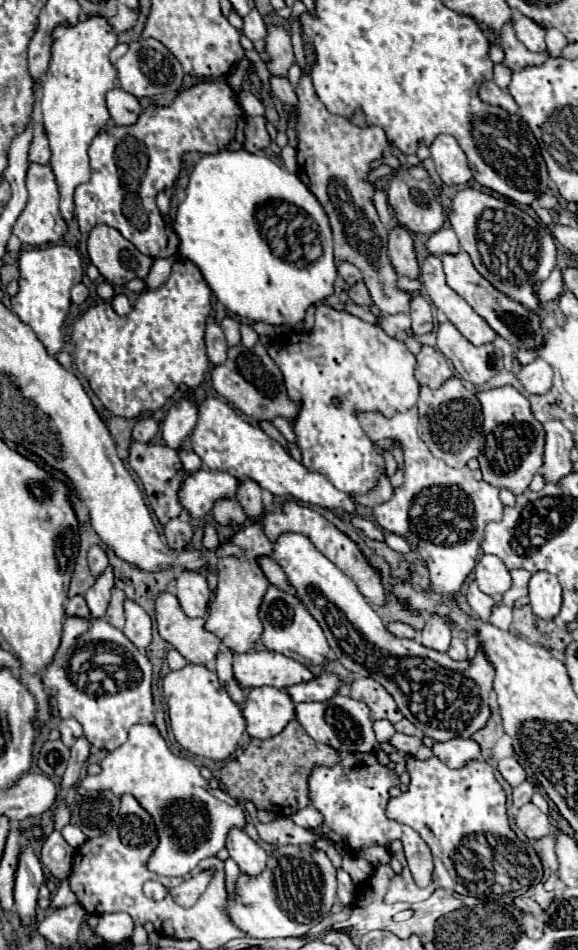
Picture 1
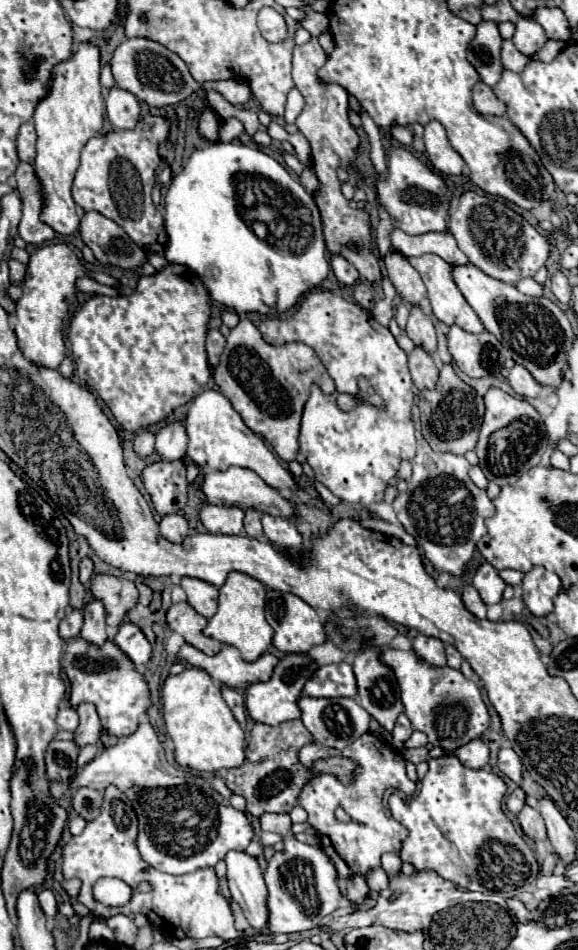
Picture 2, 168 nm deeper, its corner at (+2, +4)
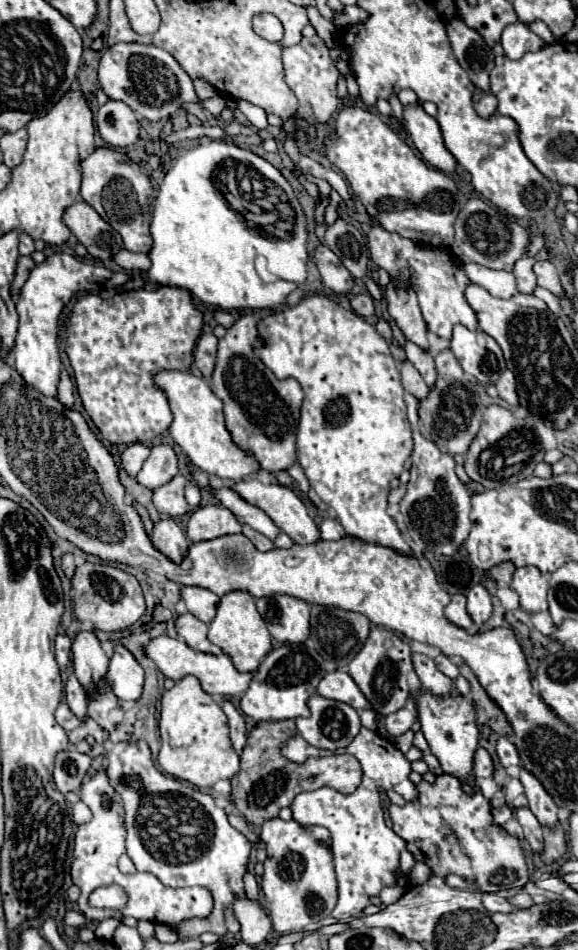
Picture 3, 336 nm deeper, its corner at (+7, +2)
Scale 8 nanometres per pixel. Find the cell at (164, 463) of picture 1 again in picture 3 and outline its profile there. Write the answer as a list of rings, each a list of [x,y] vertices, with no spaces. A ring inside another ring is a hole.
[[[177,475],[167,485],[153,491],[153,503],[159,509],[159,513],[165,513],[165,515],[177,519],[189,511],[189,505],[183,495],[183,489],[187,483],[189,483],[189,479],[185,475]]]

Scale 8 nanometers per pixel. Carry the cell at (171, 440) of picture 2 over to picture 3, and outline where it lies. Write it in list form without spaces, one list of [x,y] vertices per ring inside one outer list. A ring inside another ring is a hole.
[[[155,445],[135,479],[145,489],[155,491],[159,485],[165,485],[167,481],[171,481],[177,473],[179,469],[177,469],[175,451],[169,445]]]

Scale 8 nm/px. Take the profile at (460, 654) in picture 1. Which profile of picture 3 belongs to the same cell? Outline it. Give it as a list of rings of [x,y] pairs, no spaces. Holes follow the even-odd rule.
[[[439,655],[439,657],[435,657],[435,665],[437,665],[437,669],[439,669],[441,673],[445,673],[447,677],[457,679],[457,675],[459,675],[459,667],[455,665],[453,659],[449,659],[449,657],[445,657],[445,655]]]

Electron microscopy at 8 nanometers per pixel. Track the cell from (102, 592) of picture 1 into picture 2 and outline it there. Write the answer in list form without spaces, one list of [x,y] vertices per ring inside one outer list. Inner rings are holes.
[[[98,599],[88,601],[86,607],[84,607],[84,627],[80,631],[80,637],[90,641],[90,643],[102,645],[108,639],[106,621],[104,619],[106,619],[104,605]]]

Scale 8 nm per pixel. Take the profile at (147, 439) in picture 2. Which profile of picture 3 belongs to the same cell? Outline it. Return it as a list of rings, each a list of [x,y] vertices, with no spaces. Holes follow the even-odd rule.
[[[141,443],[129,445],[129,447],[121,453],[121,465],[123,465],[123,469],[127,471],[127,475],[135,477],[135,475],[139,473],[139,469],[141,469],[143,461],[147,459],[147,455],[149,455],[149,447],[145,447],[145,445],[141,445]]]

